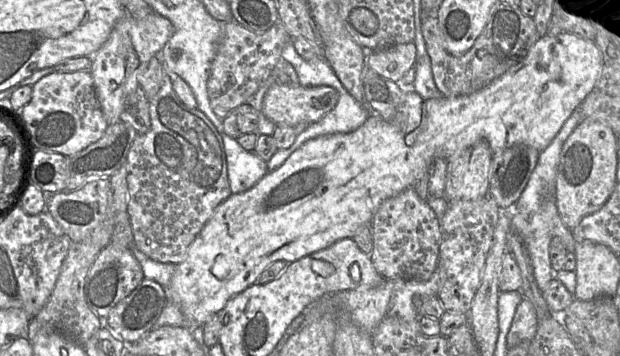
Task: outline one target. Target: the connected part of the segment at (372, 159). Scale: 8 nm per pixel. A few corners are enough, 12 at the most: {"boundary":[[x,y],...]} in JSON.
{"boundary":[[540,37],[487,87],[305,142],[216,208],[167,303],[191,329],[371,224],[434,158],[543,151],[603,51]]}

